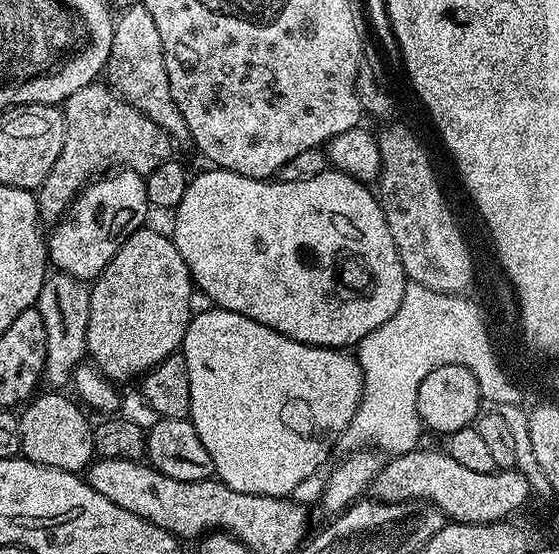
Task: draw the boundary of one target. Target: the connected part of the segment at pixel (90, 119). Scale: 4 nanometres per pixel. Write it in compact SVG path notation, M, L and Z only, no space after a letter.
M96 81L85 85L85 89L77 89L73 97L62 103L61 110L65 125L61 157L57 157L49 177L37 189L39 217L44 224L54 225L64 218L76 195L100 173L126 169L146 177L157 165L172 158L171 136L106 82Z

